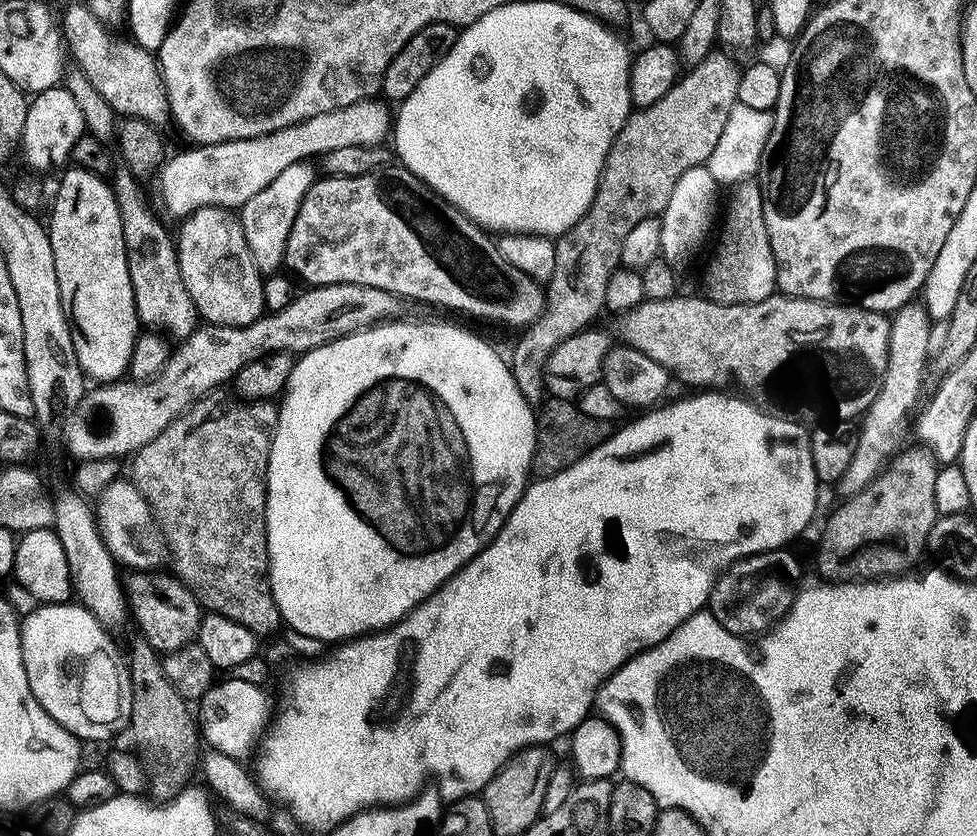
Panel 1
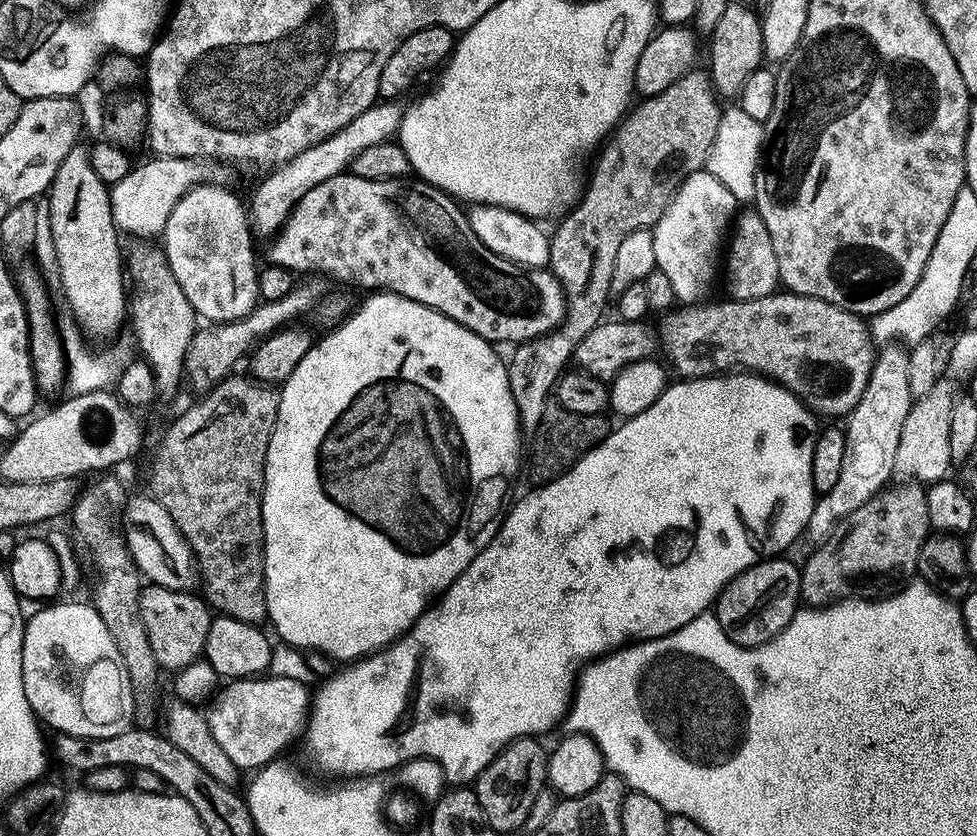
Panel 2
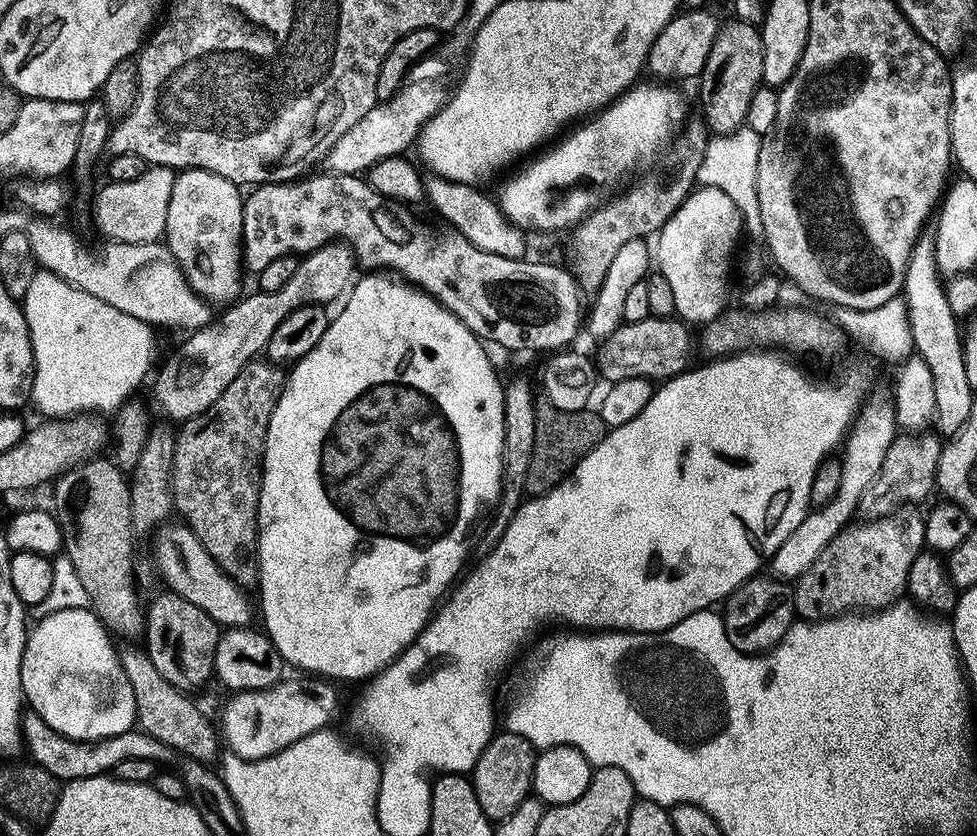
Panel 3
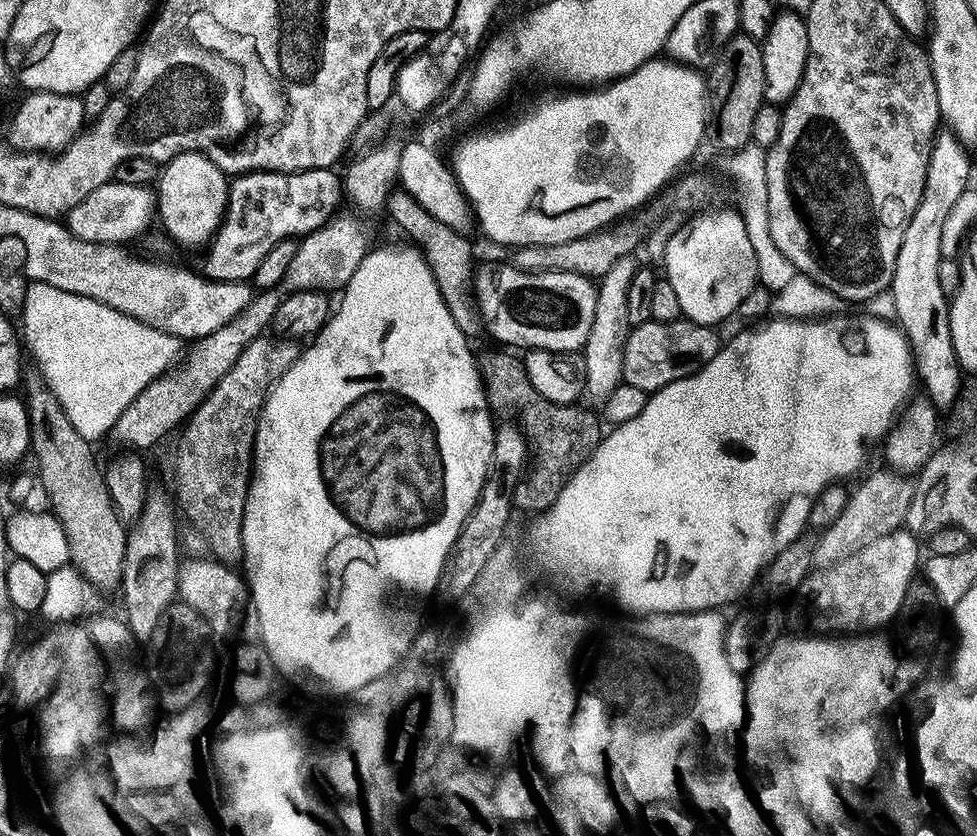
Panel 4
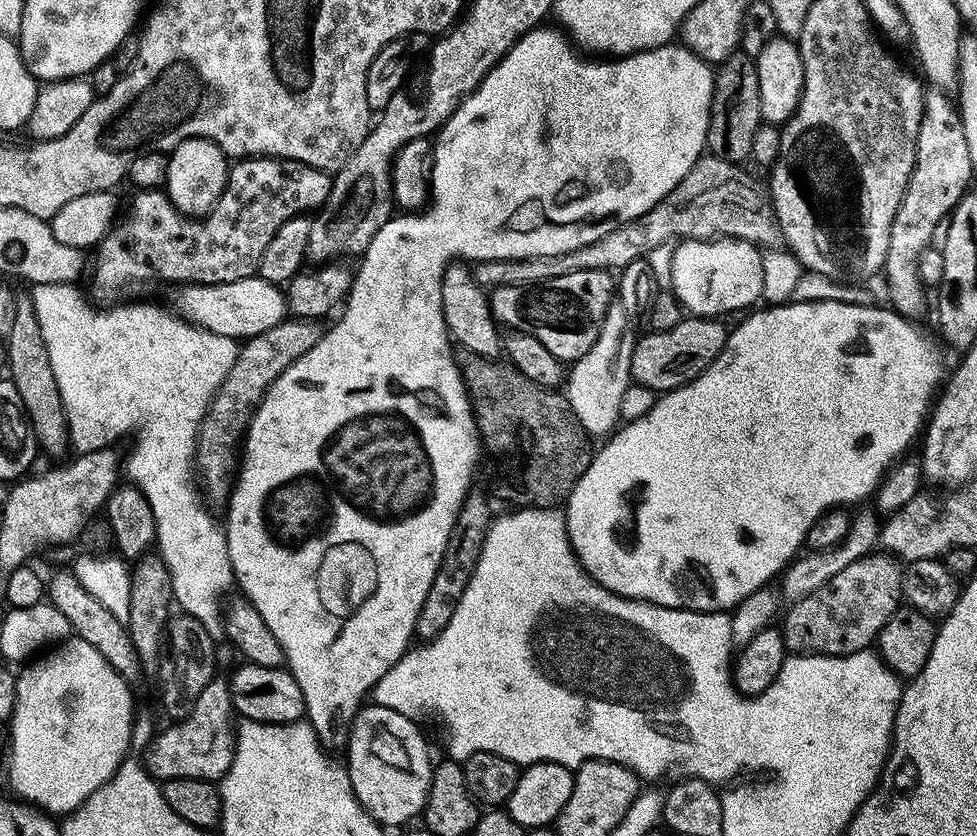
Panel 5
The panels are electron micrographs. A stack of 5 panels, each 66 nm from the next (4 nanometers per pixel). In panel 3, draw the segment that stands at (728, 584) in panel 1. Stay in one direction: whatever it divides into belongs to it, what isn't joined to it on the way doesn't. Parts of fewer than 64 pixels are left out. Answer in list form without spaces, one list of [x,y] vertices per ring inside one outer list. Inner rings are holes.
[[[757,574],[728,596],[722,619],[730,644],[748,655],[759,655],[776,647],[792,627],[794,598],[787,583],[766,574]]]

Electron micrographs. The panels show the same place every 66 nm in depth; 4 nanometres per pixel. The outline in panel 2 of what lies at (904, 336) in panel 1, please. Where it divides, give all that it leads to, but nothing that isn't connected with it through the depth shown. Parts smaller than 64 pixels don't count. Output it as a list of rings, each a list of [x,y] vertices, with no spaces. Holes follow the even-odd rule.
[[[884,346],[879,349],[866,390],[846,417],[848,426],[843,429],[845,454],[838,482],[828,493],[815,501],[808,519],[806,536],[816,540],[815,542],[826,539],[843,520],[854,514],[854,510],[858,510],[858,506],[870,502],[870,498],[883,492],[893,479],[896,470],[894,454],[898,454],[898,438],[902,438],[906,414],[910,414],[914,403],[907,369],[908,355],[909,353],[900,346]]]

